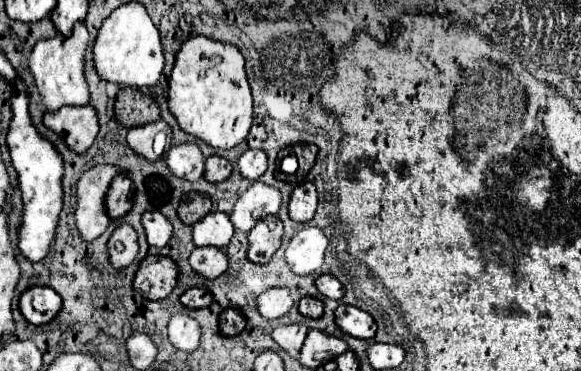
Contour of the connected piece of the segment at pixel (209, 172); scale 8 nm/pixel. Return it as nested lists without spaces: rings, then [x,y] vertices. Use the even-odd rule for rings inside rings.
[[[209,156],[205,164],[205,178],[209,182],[221,182],[233,172],[233,164],[223,156]]]

